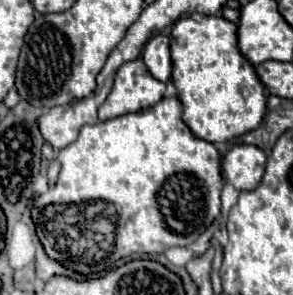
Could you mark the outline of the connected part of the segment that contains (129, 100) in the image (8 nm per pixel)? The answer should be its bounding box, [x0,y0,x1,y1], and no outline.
[99,59,165,121]

